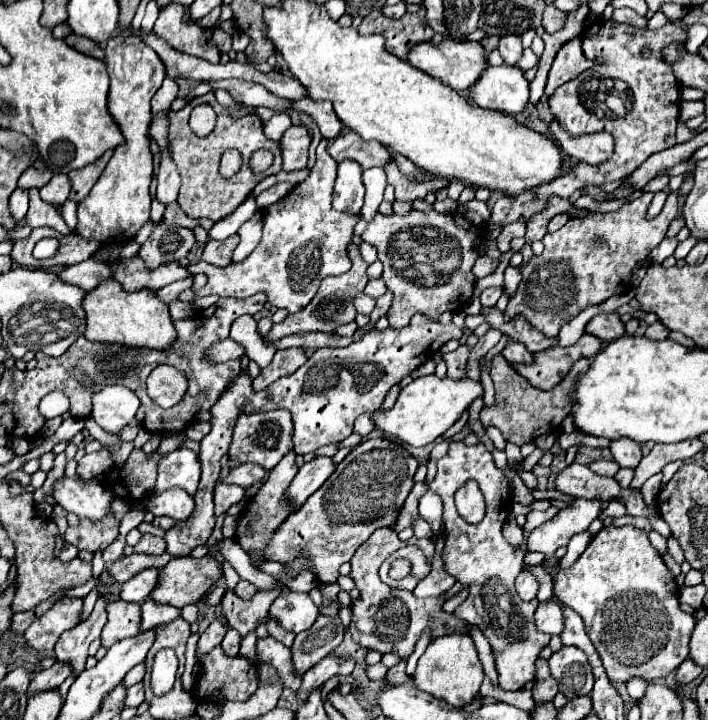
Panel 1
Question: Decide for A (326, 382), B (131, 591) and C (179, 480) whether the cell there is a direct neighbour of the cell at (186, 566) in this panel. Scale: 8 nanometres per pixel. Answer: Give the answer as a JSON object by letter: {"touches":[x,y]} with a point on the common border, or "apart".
{"A":{"touches":[181,556]},"B":{"touches":[156,584]},"C":"apart"}

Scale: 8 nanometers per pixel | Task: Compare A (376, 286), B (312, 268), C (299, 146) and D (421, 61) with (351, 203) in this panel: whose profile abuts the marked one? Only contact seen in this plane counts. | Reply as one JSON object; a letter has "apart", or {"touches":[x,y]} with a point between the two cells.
{"A":"apart","B":{"touches":[333,195]},"C":"apart","D":"apart"}

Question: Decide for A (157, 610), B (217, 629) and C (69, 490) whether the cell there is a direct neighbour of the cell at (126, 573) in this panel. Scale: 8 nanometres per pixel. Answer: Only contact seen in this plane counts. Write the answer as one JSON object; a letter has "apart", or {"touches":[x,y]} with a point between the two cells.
{"A":"apart","B":"apart","C":"apart"}

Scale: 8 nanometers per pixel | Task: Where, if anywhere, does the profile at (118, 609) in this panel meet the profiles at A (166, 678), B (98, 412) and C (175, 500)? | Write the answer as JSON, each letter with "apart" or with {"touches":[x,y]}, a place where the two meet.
{"A":"apart","B":"apart","C":"apart"}

